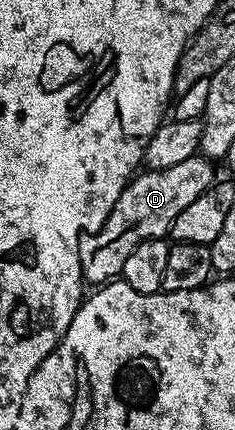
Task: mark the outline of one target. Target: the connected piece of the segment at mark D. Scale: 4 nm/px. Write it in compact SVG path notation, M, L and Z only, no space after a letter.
M195 156L188 160L180 160L180 164L172 164L172 168L147 169L146 174L135 173L124 188L120 200L116 200L116 208L112 208L108 220L104 220L104 224L95 234L83 237L80 244L83 279L87 283L94 282L93 284L105 284L117 279L124 268L124 260L128 260L128 252L132 252L132 248L136 248L136 244L153 238L166 238L176 216L180 216L180 212L184 212L184 208L188 208L188 204L192 204L192 200L196 200L196 196L200 196L206 189L214 185L216 181L214 166L215 163L211 159L205 156Z

